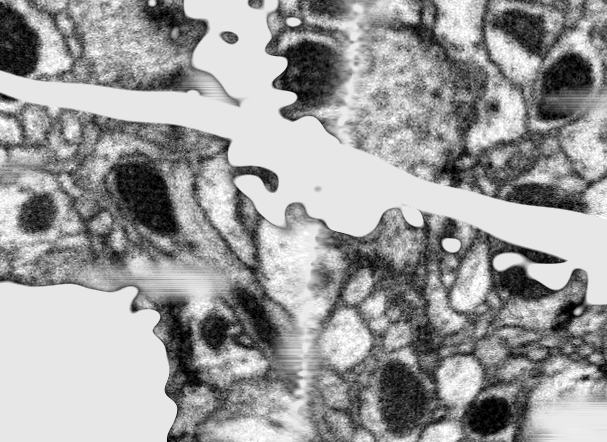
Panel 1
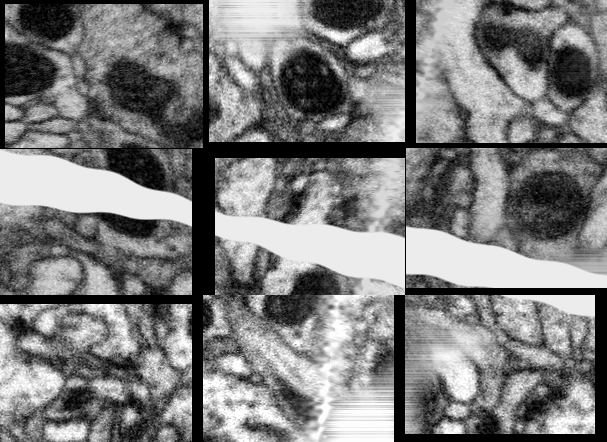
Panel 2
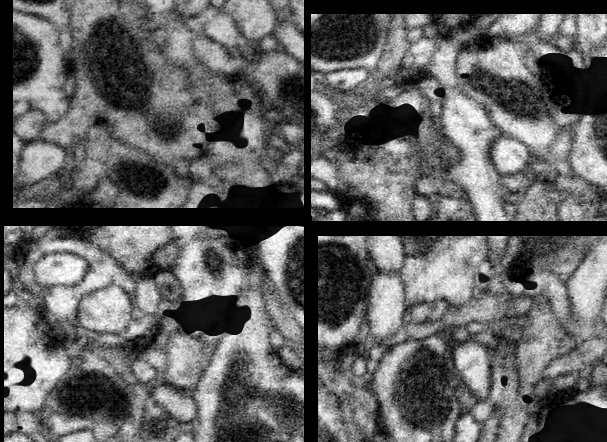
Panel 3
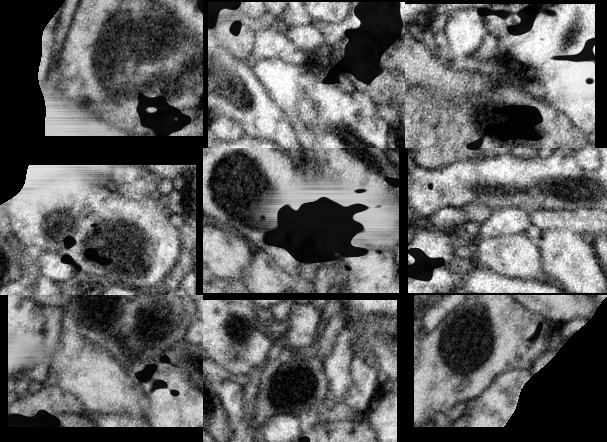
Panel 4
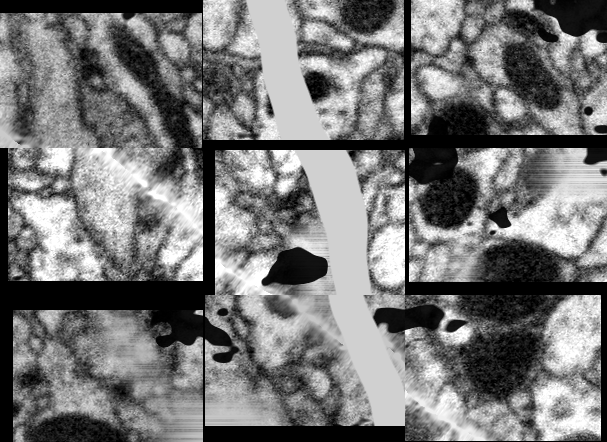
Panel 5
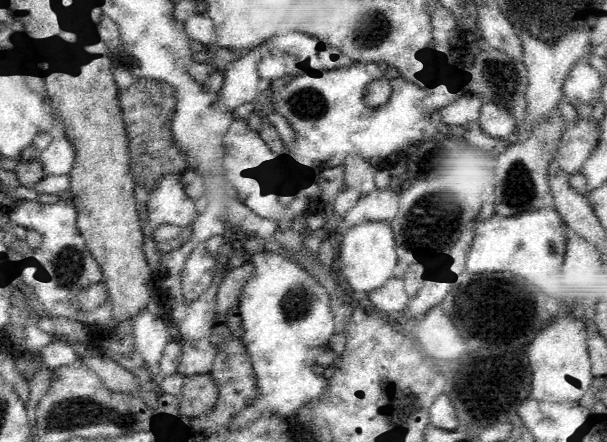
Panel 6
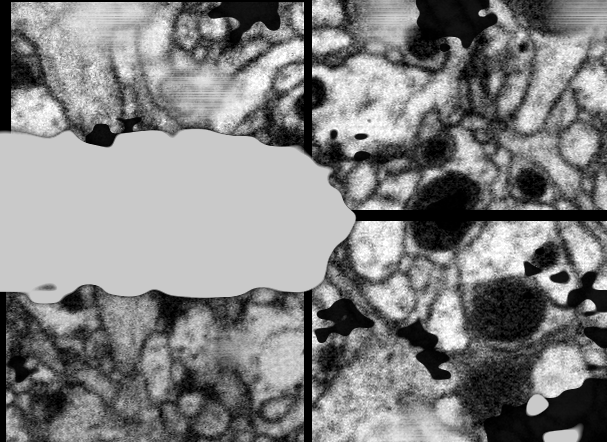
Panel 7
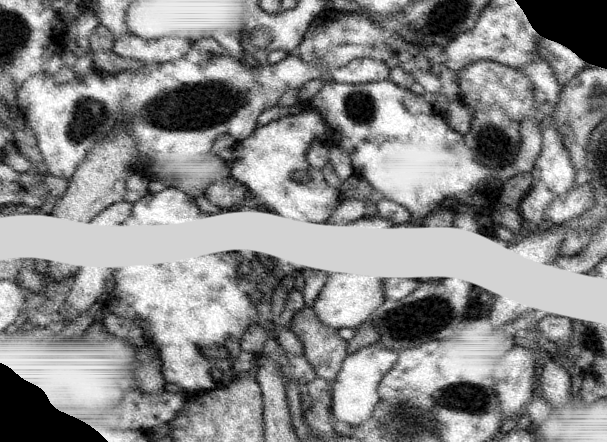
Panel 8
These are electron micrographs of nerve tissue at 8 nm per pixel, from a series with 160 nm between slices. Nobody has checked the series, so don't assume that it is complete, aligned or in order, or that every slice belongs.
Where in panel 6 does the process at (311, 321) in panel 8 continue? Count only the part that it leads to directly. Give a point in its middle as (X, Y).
(391, 298)

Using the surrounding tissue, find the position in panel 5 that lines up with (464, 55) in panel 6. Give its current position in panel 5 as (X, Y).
(478, 31)

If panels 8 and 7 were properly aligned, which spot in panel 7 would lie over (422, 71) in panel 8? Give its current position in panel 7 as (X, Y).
(340, 33)

